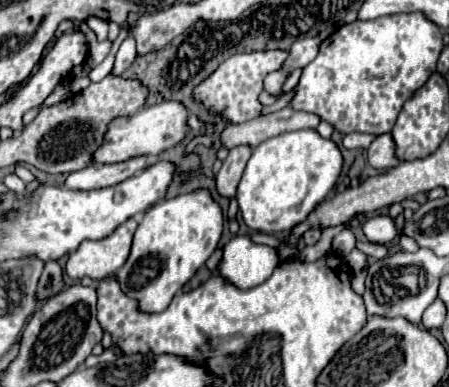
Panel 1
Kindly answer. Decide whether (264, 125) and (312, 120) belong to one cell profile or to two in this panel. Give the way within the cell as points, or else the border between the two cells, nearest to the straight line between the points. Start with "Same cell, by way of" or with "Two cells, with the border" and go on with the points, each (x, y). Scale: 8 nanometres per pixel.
Same cell, by way of (288, 123)

